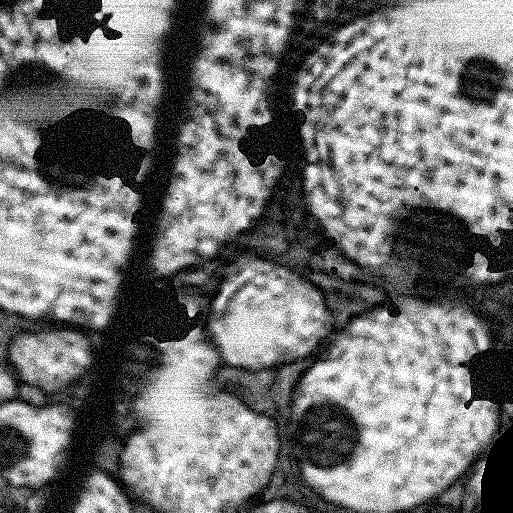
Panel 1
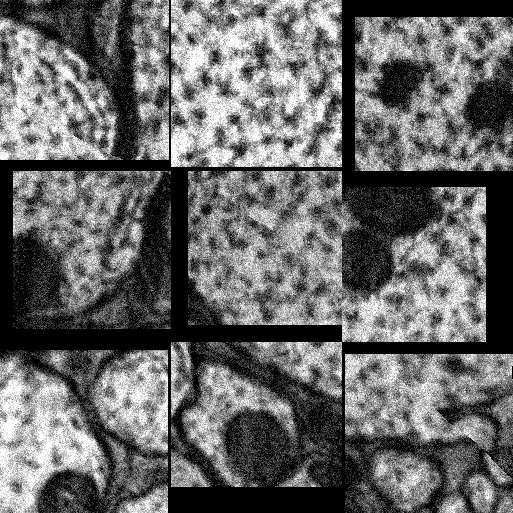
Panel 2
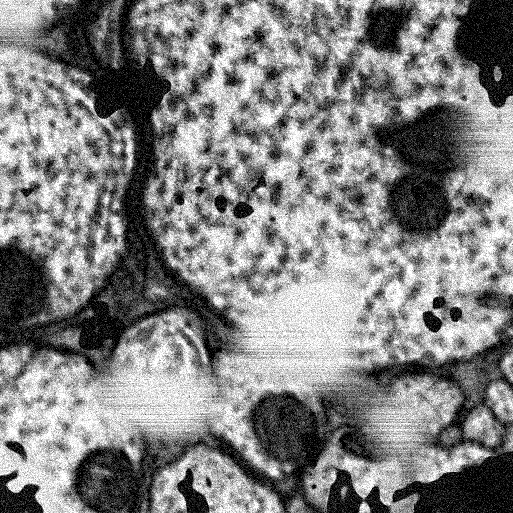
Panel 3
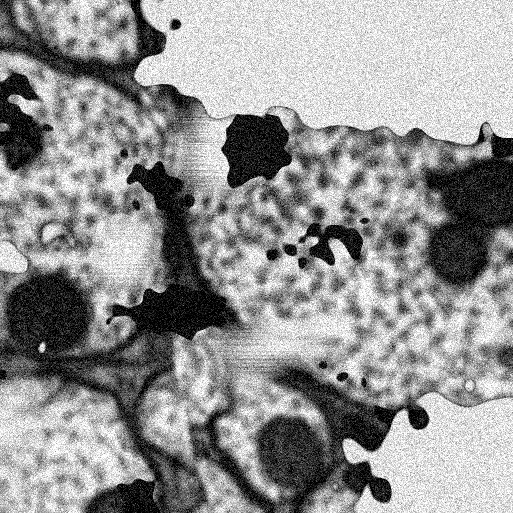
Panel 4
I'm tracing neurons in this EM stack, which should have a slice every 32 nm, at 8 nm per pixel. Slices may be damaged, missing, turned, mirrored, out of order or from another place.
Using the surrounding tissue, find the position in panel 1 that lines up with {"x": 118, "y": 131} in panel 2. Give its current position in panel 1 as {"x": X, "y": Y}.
{"x": 294, "y": 92}

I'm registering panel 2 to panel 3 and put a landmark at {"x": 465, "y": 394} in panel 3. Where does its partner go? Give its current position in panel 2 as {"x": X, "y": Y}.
{"x": 444, "y": 479}

